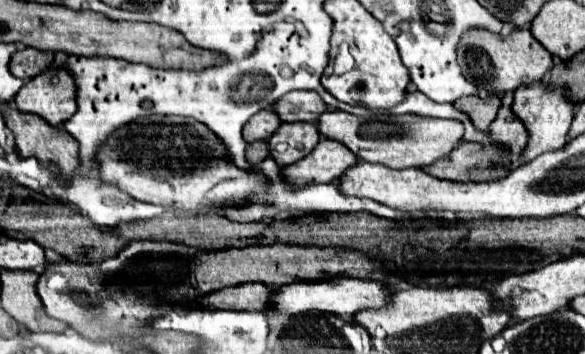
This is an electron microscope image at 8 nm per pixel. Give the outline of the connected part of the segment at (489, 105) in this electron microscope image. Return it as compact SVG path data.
M462 97L454 105L456 105L456 109L464 111L470 117L470 121L474 123L474 127L478 131L486 131L488 125L494 121L496 111L500 109L500 99L498 97L488 97L488 99Z

